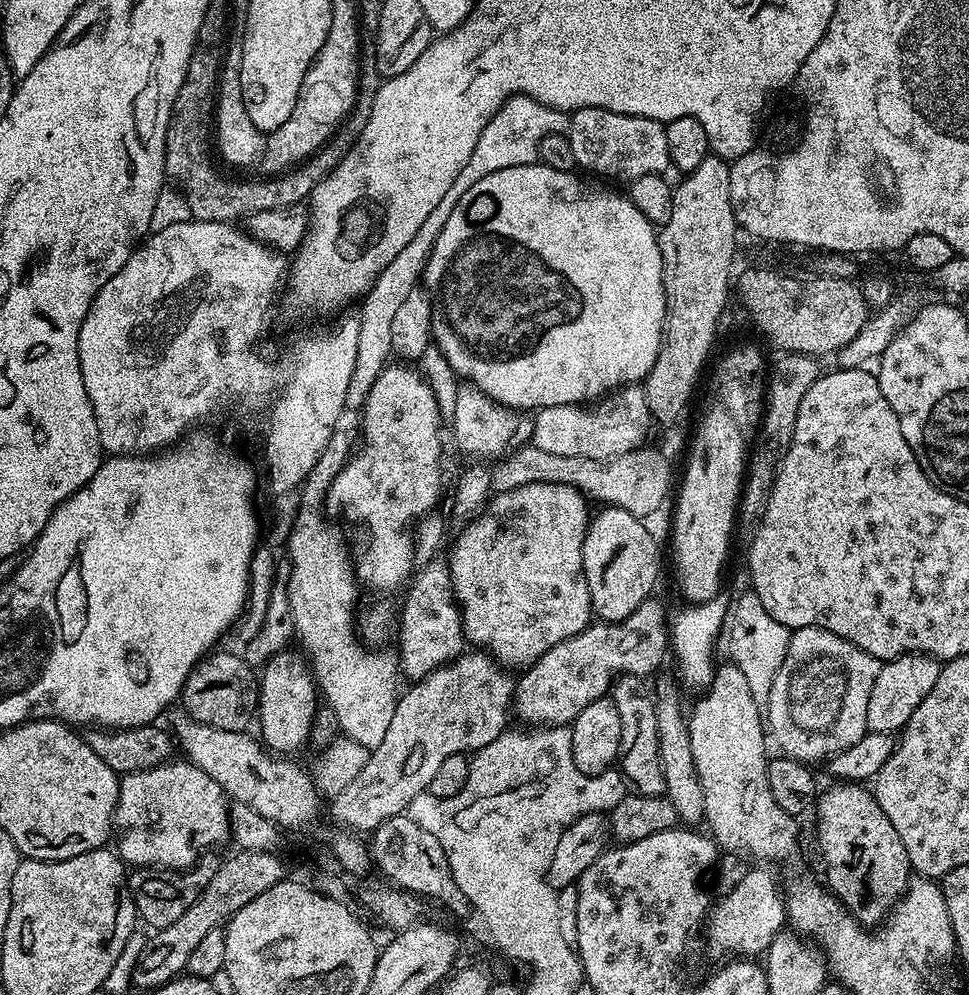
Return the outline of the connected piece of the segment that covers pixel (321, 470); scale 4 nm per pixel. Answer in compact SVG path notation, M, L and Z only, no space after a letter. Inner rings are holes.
M333 431L326 450L322 450L322 458L318 458L314 470L310 470L299 489L301 506L286 543L286 559L292 564L289 604L295 635L304 643L303 651L310 657L313 679L323 699L336 712L341 733L371 750L382 742L386 727L390 726L394 716L394 706L400 697L400 671L395 655L387 656L384 650L369 650L358 635L356 599L361 589L354 560L350 552L348 556L343 534L336 532L335 526L328 524L324 517L330 486L347 466L348 458L358 444L355 431L340 431Z

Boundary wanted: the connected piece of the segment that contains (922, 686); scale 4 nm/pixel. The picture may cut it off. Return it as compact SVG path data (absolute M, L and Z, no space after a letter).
M911 652L893 660L881 663L878 678L870 686L870 702L866 702L866 726L869 732L899 733L910 722L910 714L918 710L922 698L930 694L934 682L938 682L941 661L934 656Z

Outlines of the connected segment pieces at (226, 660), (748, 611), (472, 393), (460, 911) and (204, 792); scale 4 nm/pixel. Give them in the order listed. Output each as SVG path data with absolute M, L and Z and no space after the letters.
M221 650L213 651L211 654L204 657L196 669L188 676L188 681L184 683L184 691L182 693L182 705L191 719L197 720L200 724L206 726L214 726L218 730L234 730L235 732L245 731L249 726L248 723L253 723L254 717L258 712L260 703L260 682L258 672L255 667L247 664L243 655L232 652L220 652Z
M745 592L745 596L735 597L734 607L730 612L730 623L726 628L728 652L732 655L729 656L731 663L742 670L747 684L750 685L750 695L754 698L754 703L764 710L770 702L770 686L774 686L774 678L778 678L778 670L782 670L792 632L782 626L782 622L777 622L770 618L770 614L766 614L766 606L762 606L755 592Z
M464 386L459 389L450 423L457 446L462 451L473 452L478 459L489 462L503 460L509 452L521 447L532 434L531 415L491 400L485 392L474 386Z
M401 814L380 824L379 827L373 829L368 845L373 865L386 876L384 878L387 881L421 897L436 898L458 918L471 915L471 904L462 888L454 880L445 850L432 834L418 826L410 816Z
M180 758L120 776L114 828L120 836L118 855L136 868L191 868L215 844L229 839L229 797L197 764Z

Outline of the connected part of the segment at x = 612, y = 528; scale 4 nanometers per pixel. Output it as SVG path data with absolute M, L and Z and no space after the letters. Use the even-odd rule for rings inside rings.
M604 506L601 512L591 517L588 521L588 533L584 536L582 546L582 566L584 577L590 590L593 613L601 621L616 624L638 610L644 600L653 595L656 588L656 579L660 576L660 544L652 537L652 532L643 524L640 516L630 514L621 508Z

